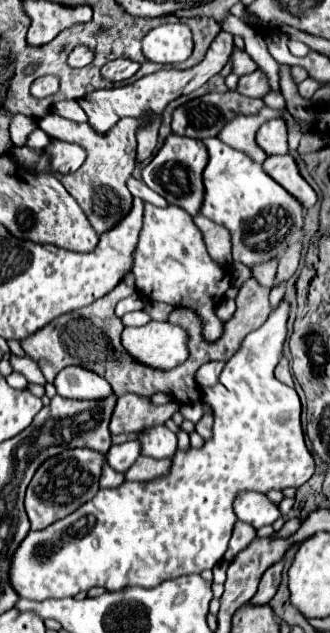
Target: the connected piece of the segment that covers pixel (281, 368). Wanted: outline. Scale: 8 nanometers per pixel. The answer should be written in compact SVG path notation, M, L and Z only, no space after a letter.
M282 358L282 360L278 362L274 374L276 374L276 378L278 378L282 384L294 386L294 380L292 380L292 374L290 374L290 370L288 370L288 360L286 360L286 358Z

